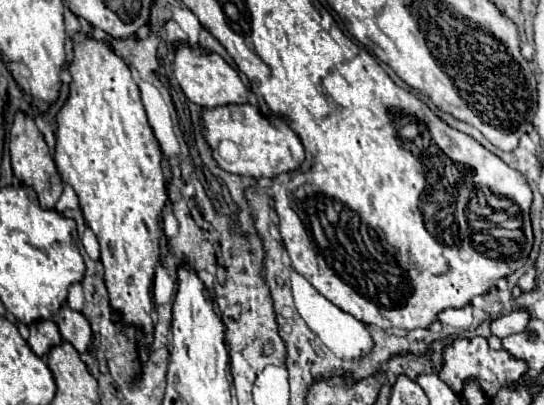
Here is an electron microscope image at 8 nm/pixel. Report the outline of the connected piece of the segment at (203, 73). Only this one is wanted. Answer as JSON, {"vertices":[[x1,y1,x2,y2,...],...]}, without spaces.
{"vertices":[[189,47,177,49,175,53,175,79,179,81,183,93,201,107,219,107,219,105,243,105,247,103,247,89,239,77,239,73,229,67,223,57,211,53,191,55]]}

